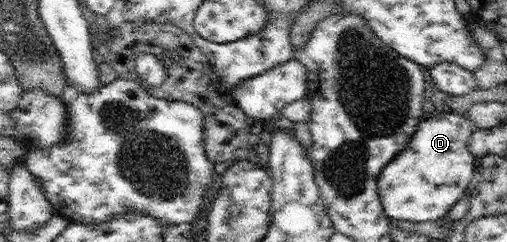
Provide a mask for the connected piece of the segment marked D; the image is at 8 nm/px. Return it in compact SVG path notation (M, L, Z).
M452 110L418 123L408 147L389 161L378 176L378 197L389 218L409 222L438 220L466 197L477 160L467 148L472 132L476 132L476 125Z

